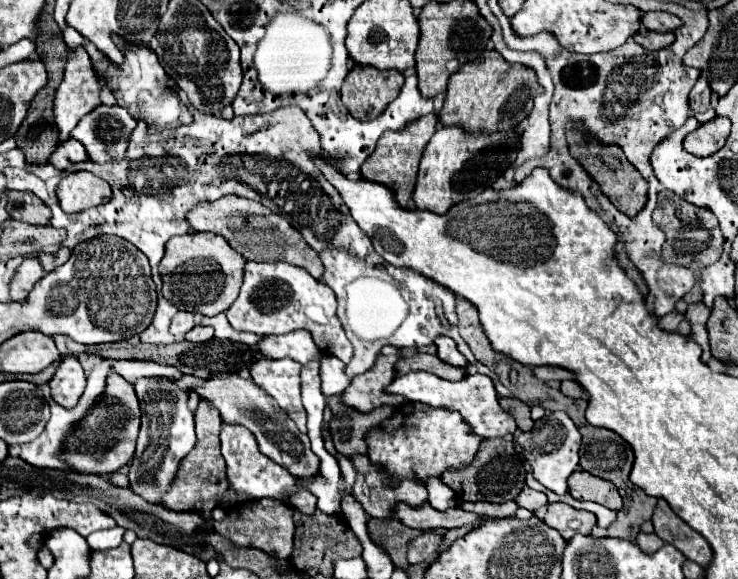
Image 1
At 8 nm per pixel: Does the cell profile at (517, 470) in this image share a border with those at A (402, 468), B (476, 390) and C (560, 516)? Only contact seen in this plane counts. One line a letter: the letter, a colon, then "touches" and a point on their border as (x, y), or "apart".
A: touches (465, 465)
B: touches (498, 437)
C: apart

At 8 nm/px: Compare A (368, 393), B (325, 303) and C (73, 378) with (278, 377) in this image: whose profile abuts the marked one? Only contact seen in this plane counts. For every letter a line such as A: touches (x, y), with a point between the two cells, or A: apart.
A: apart
B: apart
C: apart

